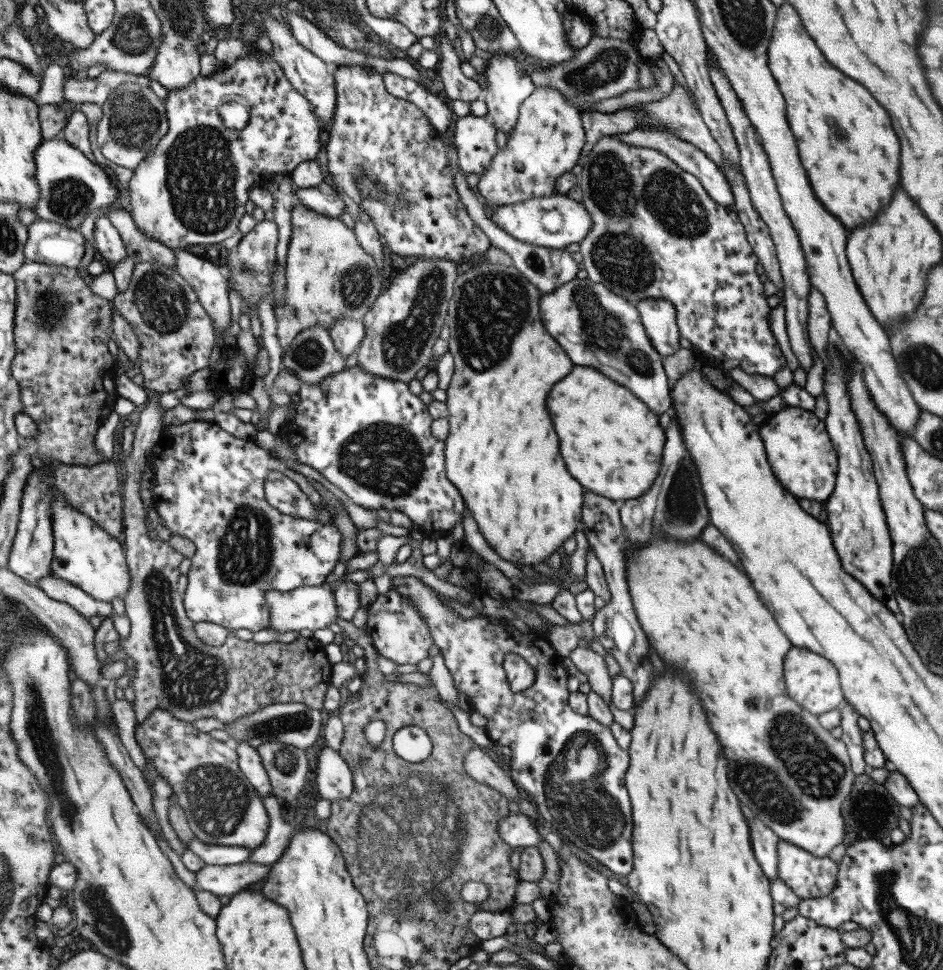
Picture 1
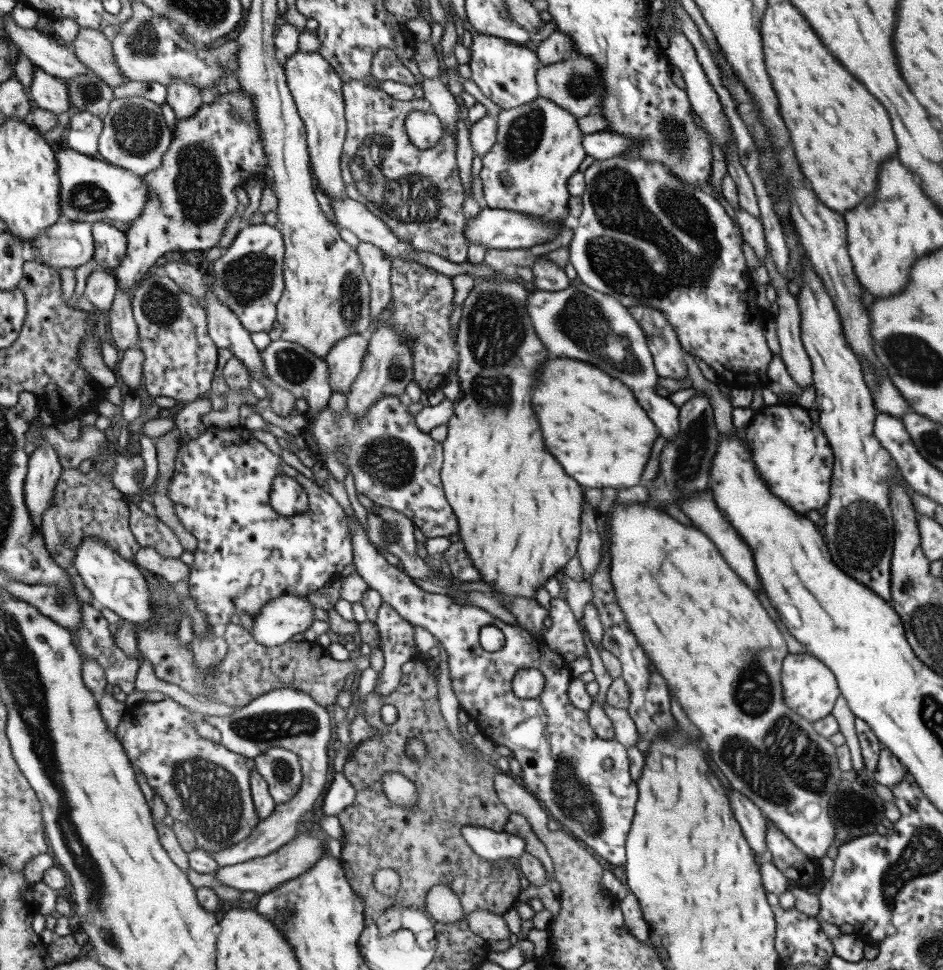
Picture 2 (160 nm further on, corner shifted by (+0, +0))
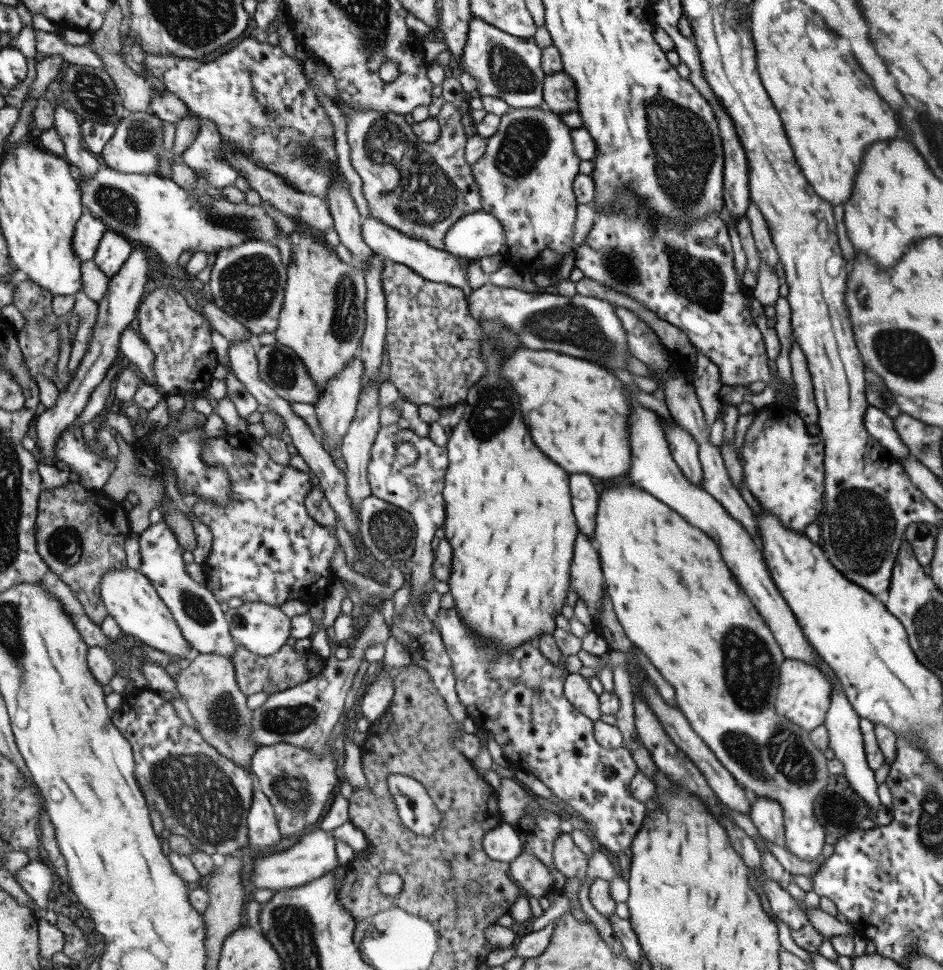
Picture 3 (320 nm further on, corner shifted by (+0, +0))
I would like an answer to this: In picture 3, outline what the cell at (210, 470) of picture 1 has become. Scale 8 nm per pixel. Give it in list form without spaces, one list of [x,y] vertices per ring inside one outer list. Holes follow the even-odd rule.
[[[225,434],[220,438],[208,439],[203,451],[203,462],[209,466],[221,466],[234,480],[230,502],[227,506],[214,504],[197,496],[193,505],[193,513],[203,525],[206,525],[214,536],[211,551],[205,560],[204,571],[211,592],[218,601],[227,602],[231,598],[240,598],[244,603],[264,602],[281,606],[286,600],[303,600],[302,602],[317,602],[327,598],[326,590],[334,586],[336,580],[333,572],[333,556],[341,542],[337,538],[335,527],[325,527],[313,519],[306,507],[306,498],[313,489],[311,476],[297,470],[285,467],[271,460],[262,442],[258,443],[249,436]]]

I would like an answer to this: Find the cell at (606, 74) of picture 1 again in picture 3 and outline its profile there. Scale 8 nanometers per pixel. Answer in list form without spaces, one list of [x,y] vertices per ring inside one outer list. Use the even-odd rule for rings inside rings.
[[[562,70],[544,75],[542,100],[552,112],[576,112],[576,90],[574,81]]]

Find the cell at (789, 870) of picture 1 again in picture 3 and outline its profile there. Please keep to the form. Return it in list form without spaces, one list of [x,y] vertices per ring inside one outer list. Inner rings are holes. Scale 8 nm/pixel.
[[[752,796],[748,818],[759,835],[784,848],[782,808],[776,800]]]

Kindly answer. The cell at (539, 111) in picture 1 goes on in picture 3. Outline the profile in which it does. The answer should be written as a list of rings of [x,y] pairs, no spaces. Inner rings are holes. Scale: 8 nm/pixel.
[[[533,107],[527,109],[511,109],[509,112],[500,116],[500,123],[497,130],[489,137],[486,138],[486,145],[483,156],[478,158],[472,165],[473,179],[477,183],[478,193],[480,194],[480,210],[485,210],[501,222],[502,231],[504,236],[504,243],[501,246],[500,252],[502,253],[502,259],[507,266],[514,266],[521,272],[527,274],[527,276],[535,276],[539,273],[545,273],[550,275],[551,272],[555,272],[561,264],[563,256],[570,250],[575,249],[572,241],[573,227],[576,219],[576,205],[578,202],[574,197],[572,191],[573,181],[575,181],[576,174],[578,173],[577,165],[580,158],[573,152],[571,137],[569,136],[569,128],[565,126],[560,120],[557,113],[552,112],[549,109],[541,110],[540,107]]]

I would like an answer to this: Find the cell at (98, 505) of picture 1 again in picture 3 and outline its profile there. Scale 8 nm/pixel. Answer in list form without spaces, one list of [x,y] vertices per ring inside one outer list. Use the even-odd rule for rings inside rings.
[[[76,481],[42,492],[38,508],[39,554],[50,570],[71,587],[96,625],[110,615],[102,597],[103,577],[110,570],[127,568],[125,542],[130,534],[129,512],[103,490],[85,488]]]

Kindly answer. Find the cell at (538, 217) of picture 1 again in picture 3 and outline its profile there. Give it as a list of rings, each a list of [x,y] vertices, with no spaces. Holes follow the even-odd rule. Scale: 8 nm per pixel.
[[[485,210],[466,214],[447,231],[445,243],[451,254],[468,260],[491,256],[504,243],[501,222]]]

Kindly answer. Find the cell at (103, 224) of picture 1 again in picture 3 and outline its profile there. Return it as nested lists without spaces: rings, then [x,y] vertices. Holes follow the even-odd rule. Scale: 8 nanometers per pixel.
[[[107,231],[96,252],[96,263],[99,268],[113,278],[122,270],[123,265],[130,260],[135,243],[128,237],[115,231]]]

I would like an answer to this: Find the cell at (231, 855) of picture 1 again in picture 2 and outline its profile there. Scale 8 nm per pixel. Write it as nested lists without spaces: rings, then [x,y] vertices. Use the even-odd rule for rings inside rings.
[[[277,689],[266,692],[252,700],[247,706],[225,717],[201,715],[199,720],[206,721],[219,729],[219,742],[229,750],[249,758],[267,752],[273,747],[292,750],[300,758],[304,781],[301,790],[289,802],[276,805],[275,812],[262,820],[243,842],[225,848],[221,852],[211,852],[220,867],[247,862],[264,857],[281,846],[289,844],[299,832],[299,822],[305,820],[314,811],[313,806],[322,798],[327,786],[327,776],[331,768],[329,745],[334,738],[334,719],[331,709],[319,704],[308,692],[297,689]]]

